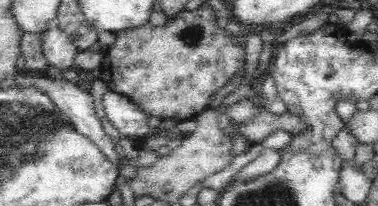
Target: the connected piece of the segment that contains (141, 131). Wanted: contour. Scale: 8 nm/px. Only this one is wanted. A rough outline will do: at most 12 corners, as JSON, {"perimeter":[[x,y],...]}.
{"perimeter":[[108,91],[109,122],[131,140],[150,140],[147,115],[125,96]]}

